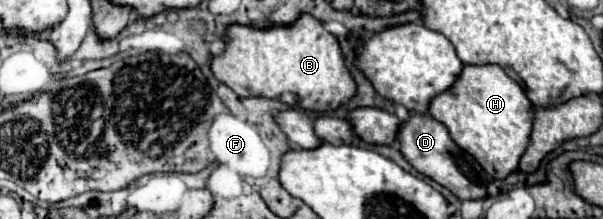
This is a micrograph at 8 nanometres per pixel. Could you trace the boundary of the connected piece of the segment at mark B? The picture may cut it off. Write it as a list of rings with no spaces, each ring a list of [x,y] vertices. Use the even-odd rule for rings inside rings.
[[[301,18],[297,26],[273,26],[269,30],[257,30],[249,26],[229,26],[227,28],[227,46],[221,56],[213,56],[211,60],[211,70],[217,80],[227,84],[237,96],[243,98],[273,98],[281,100],[287,106],[301,104],[305,110],[315,110],[315,112],[333,112],[341,104],[345,104],[349,98],[357,94],[357,84],[345,66],[345,56],[339,46],[339,40],[323,28],[317,18]],[[287,94],[295,94],[299,100],[289,102]]]

